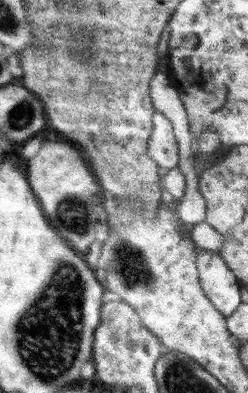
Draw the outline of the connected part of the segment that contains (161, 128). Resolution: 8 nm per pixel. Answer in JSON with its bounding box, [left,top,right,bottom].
[147,113,178,173]

